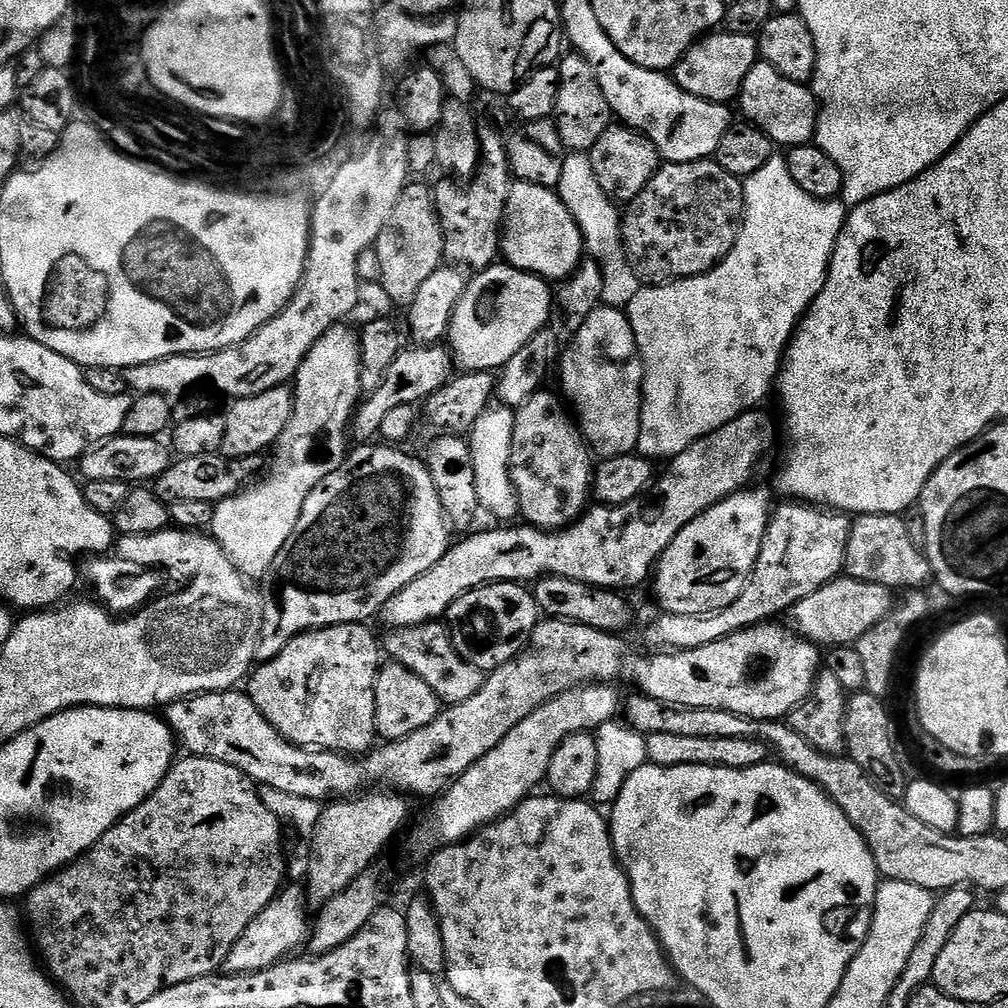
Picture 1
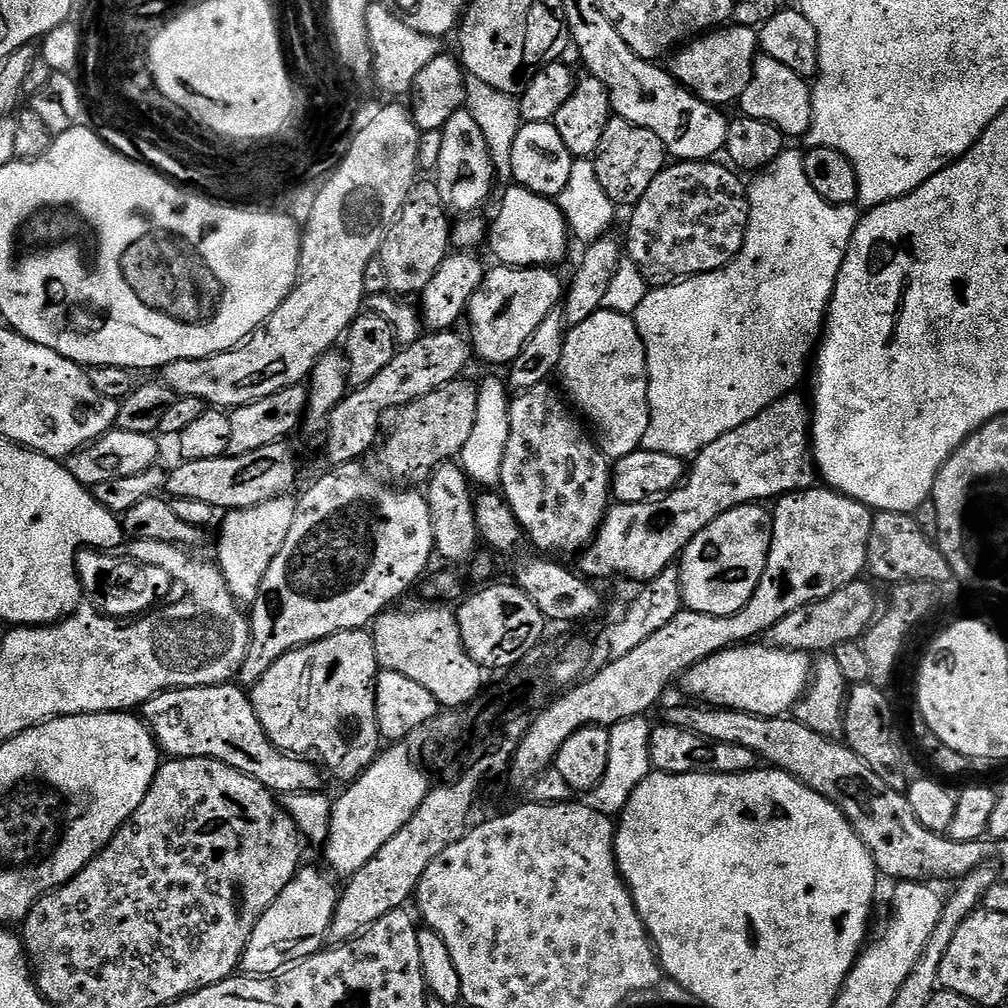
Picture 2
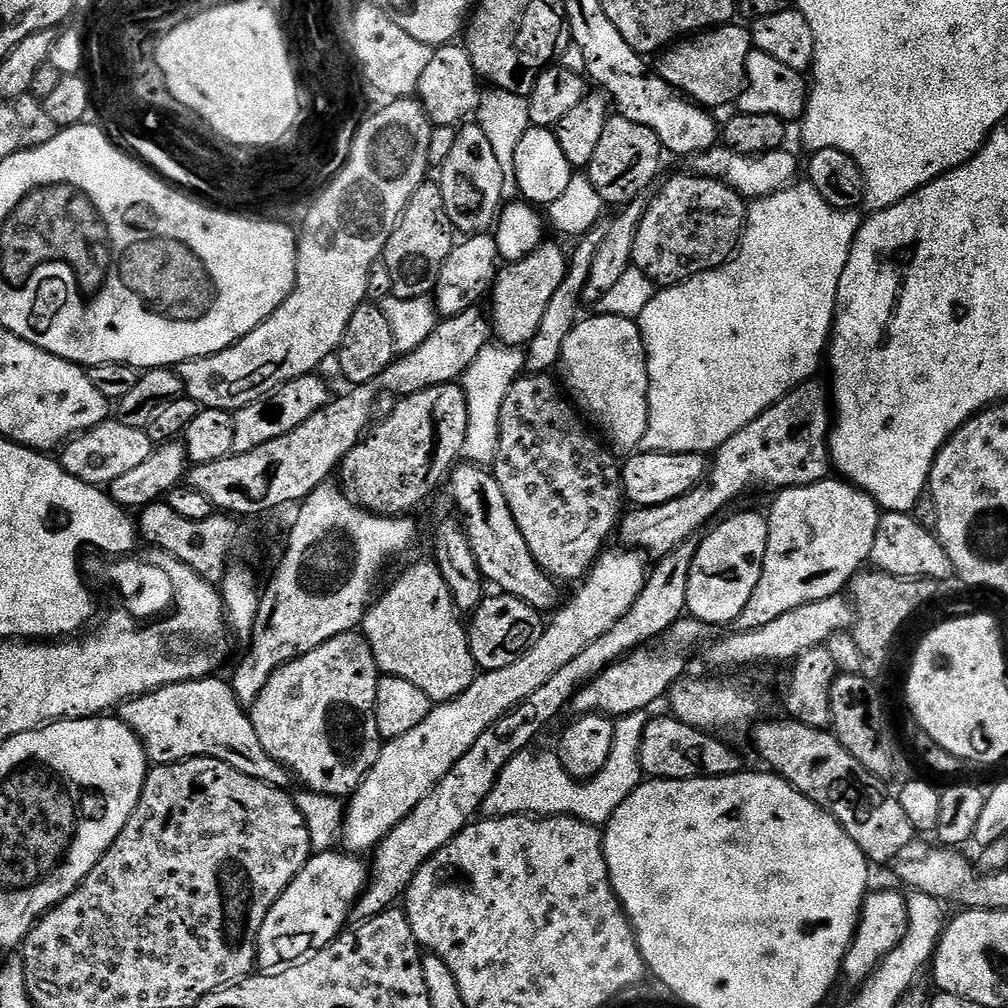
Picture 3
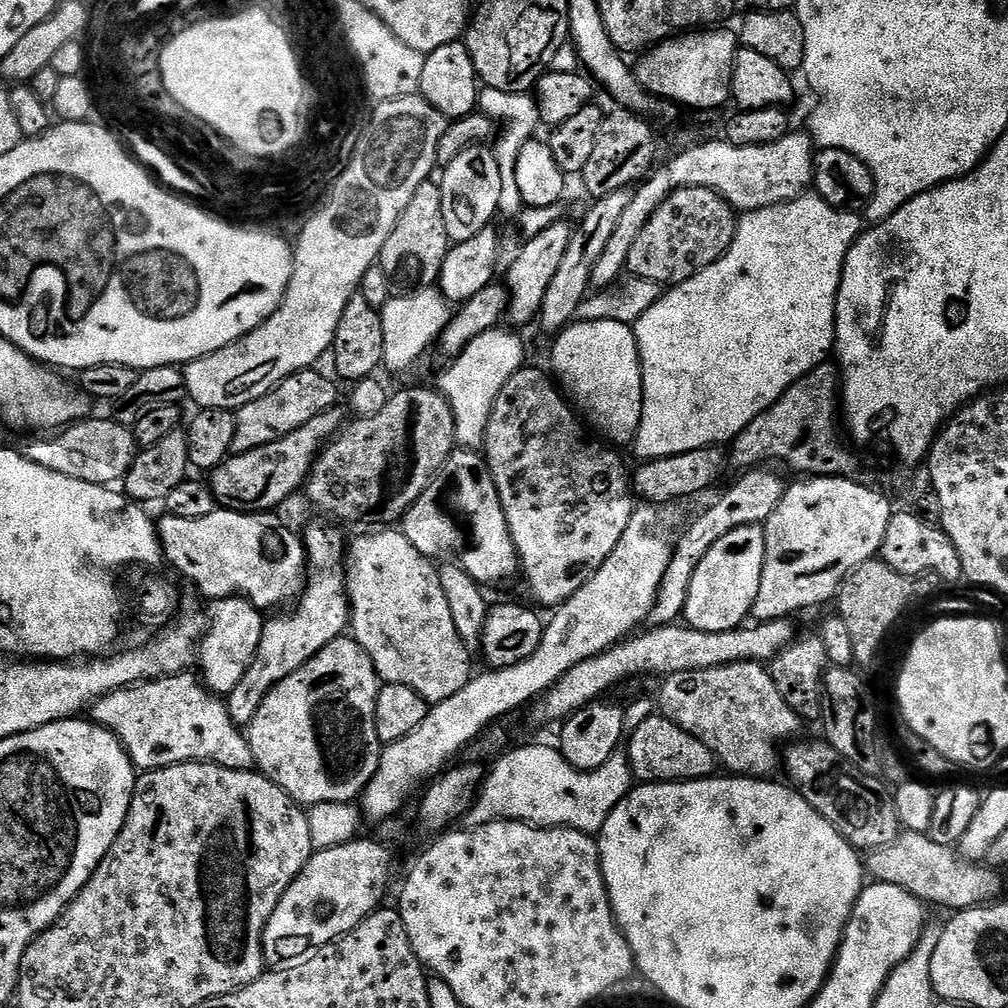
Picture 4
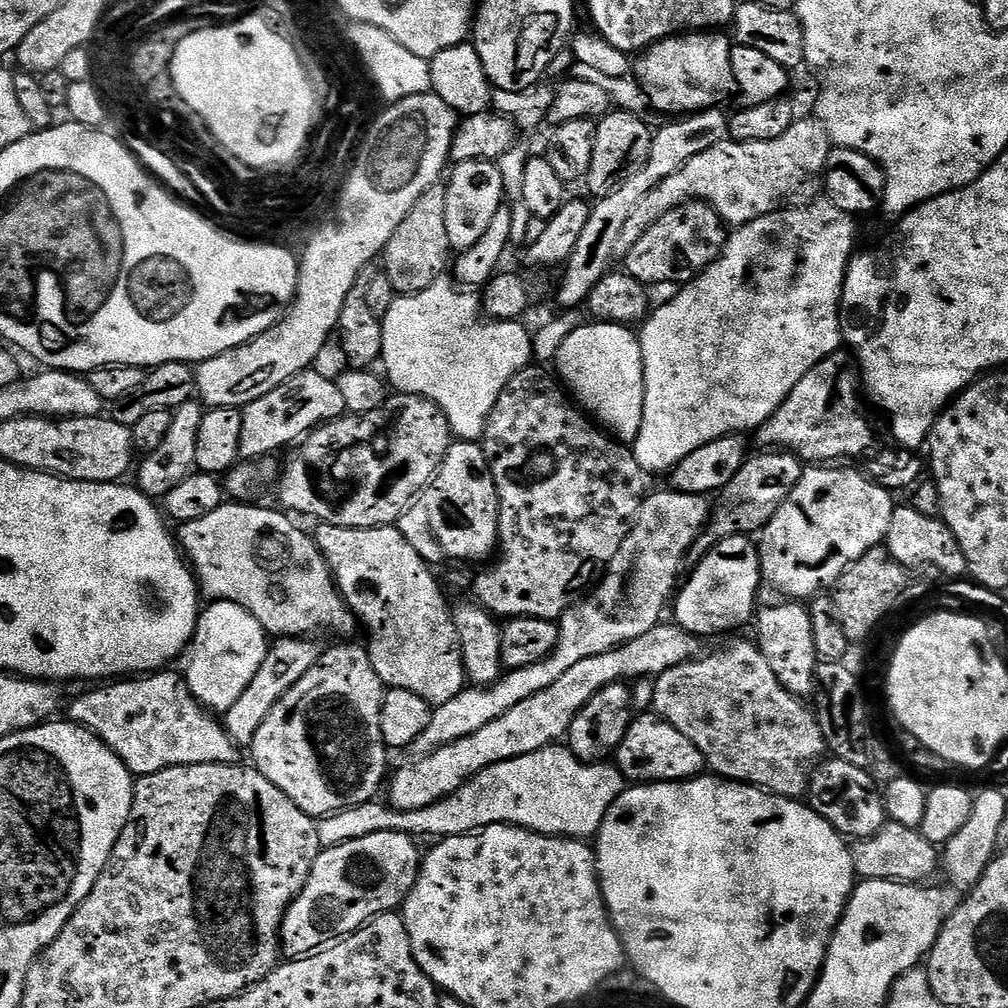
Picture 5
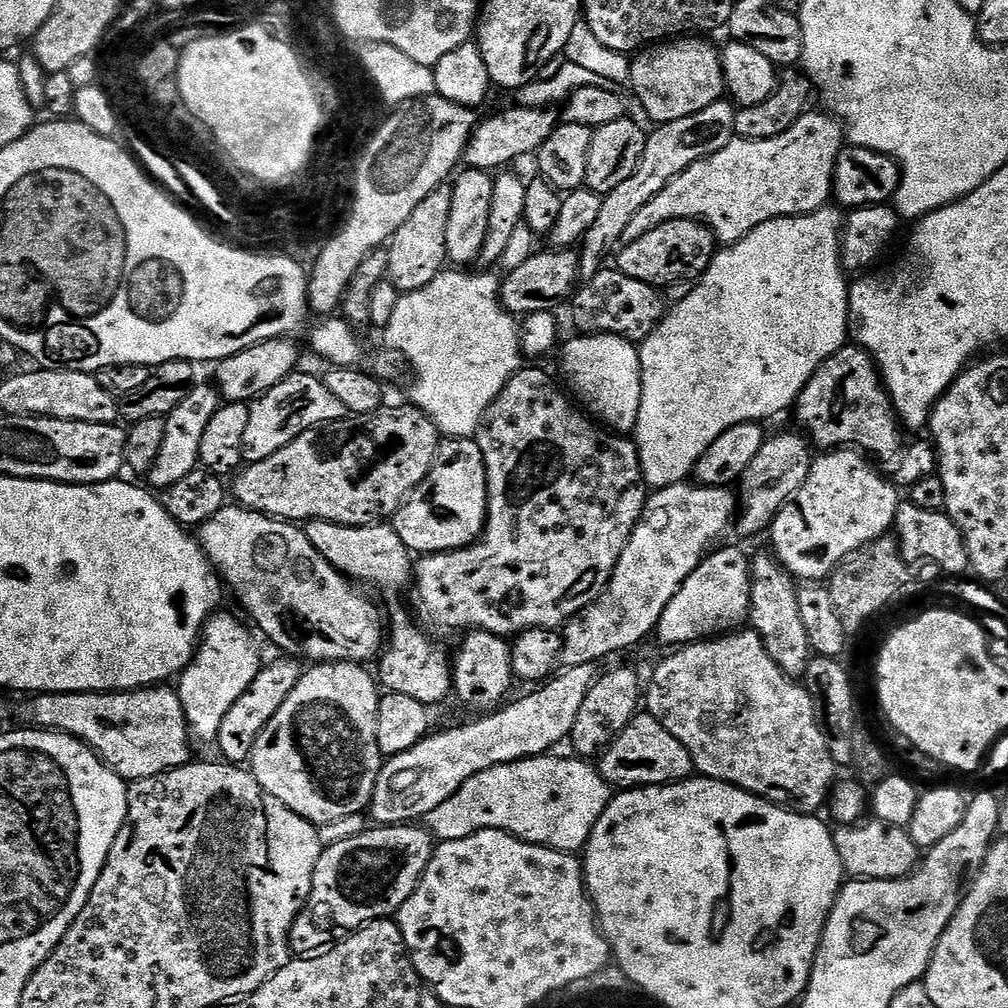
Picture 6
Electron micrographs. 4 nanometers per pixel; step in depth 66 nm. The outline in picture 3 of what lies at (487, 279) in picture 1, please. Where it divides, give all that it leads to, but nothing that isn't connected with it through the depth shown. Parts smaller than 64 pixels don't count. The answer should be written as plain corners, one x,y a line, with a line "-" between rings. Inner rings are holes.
545,242
528,256
505,263
497,271
490,289
490,328
501,345
527,346
534,339
538,326
542,326
546,305
554,298
554,290
562,286
562,278
566,278
568,261
558,245

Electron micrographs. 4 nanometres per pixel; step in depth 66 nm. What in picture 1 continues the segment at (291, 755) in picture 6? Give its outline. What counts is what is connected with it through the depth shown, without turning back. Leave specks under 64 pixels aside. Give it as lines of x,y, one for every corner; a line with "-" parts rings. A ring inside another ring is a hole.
367,623
339,624
303,632
284,647
282,654
263,661
251,673
249,684
246,684
248,697
254,706
258,706
266,722
270,722
270,726
274,726
274,730
278,730
291,744
309,750
339,752
341,756
357,757
372,751
378,740
374,694
376,675
382,667
382,644
368,627

